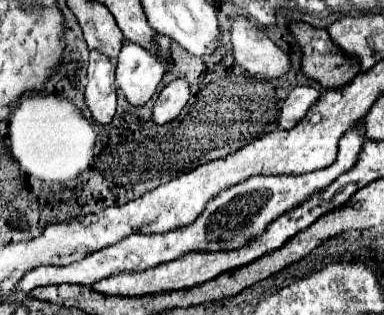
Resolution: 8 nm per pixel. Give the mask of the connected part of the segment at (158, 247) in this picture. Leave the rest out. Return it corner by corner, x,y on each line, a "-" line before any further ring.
356,125
354,129
344,133
338,143
338,157
328,169
306,173
304,177
252,177
252,181
244,181
244,185
236,185
236,189
228,189
228,193
214,197
208,203
208,209
204,209
204,213
200,213
200,217
192,225
188,225
188,229
180,229
180,233
162,233
154,237
132,235
116,245
110,245
108,249
100,249
88,255
84,261
78,261
76,265
68,265
68,267
42,265
40,269
32,269
32,273
24,275
16,289
28,293
36,287
60,285
60,283
89,286
116,273
152,269
156,265
174,261
186,253
216,253
216,251
242,249
250,241
260,237
276,217
296,209
298,205
308,201
314,193
326,189
340,175
348,173
358,161
360,149
366,141
364,133
366,133
364,125

